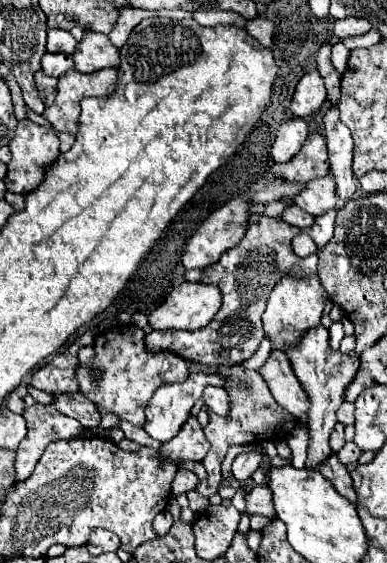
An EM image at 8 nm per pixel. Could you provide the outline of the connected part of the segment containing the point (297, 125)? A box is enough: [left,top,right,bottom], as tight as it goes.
[270,117,308,163]

